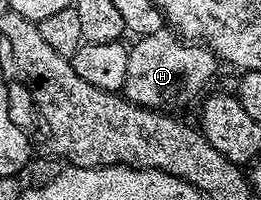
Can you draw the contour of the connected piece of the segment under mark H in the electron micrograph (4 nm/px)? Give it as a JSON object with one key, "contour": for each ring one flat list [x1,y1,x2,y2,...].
{"contour":[[163,27,147,37,138,37,135,42,135,45,129,46,128,75,124,79,121,92,133,105,139,105,145,109,174,111,177,105,186,104,213,79,214,68,220,65,219,58,214,56,213,51,207,45,183,39,169,27]]}

